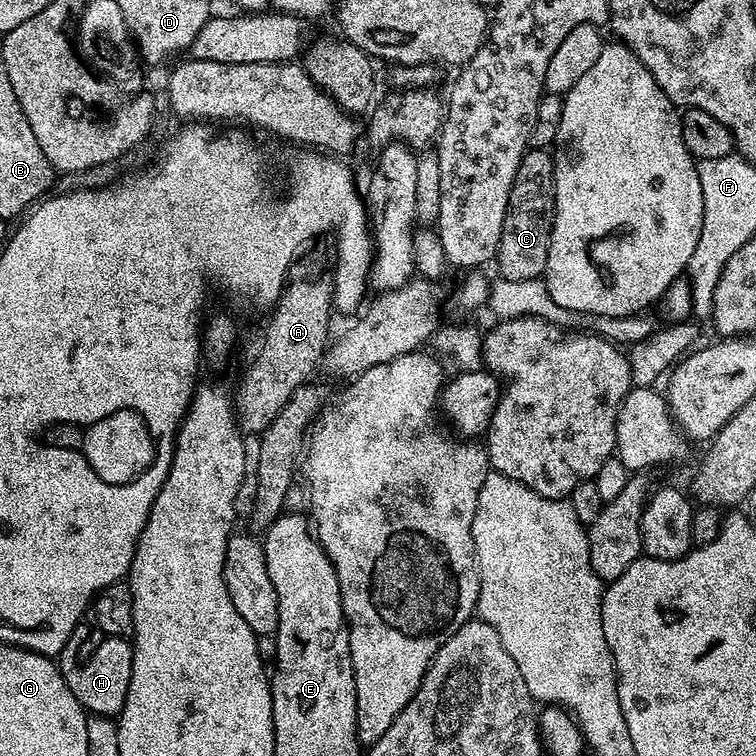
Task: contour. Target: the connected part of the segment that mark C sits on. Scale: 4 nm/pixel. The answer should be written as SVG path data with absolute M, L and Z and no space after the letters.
M529 147L514 178L498 253L499 275L505 280L538 279L547 273L552 227L556 217L556 161L553 153Z

